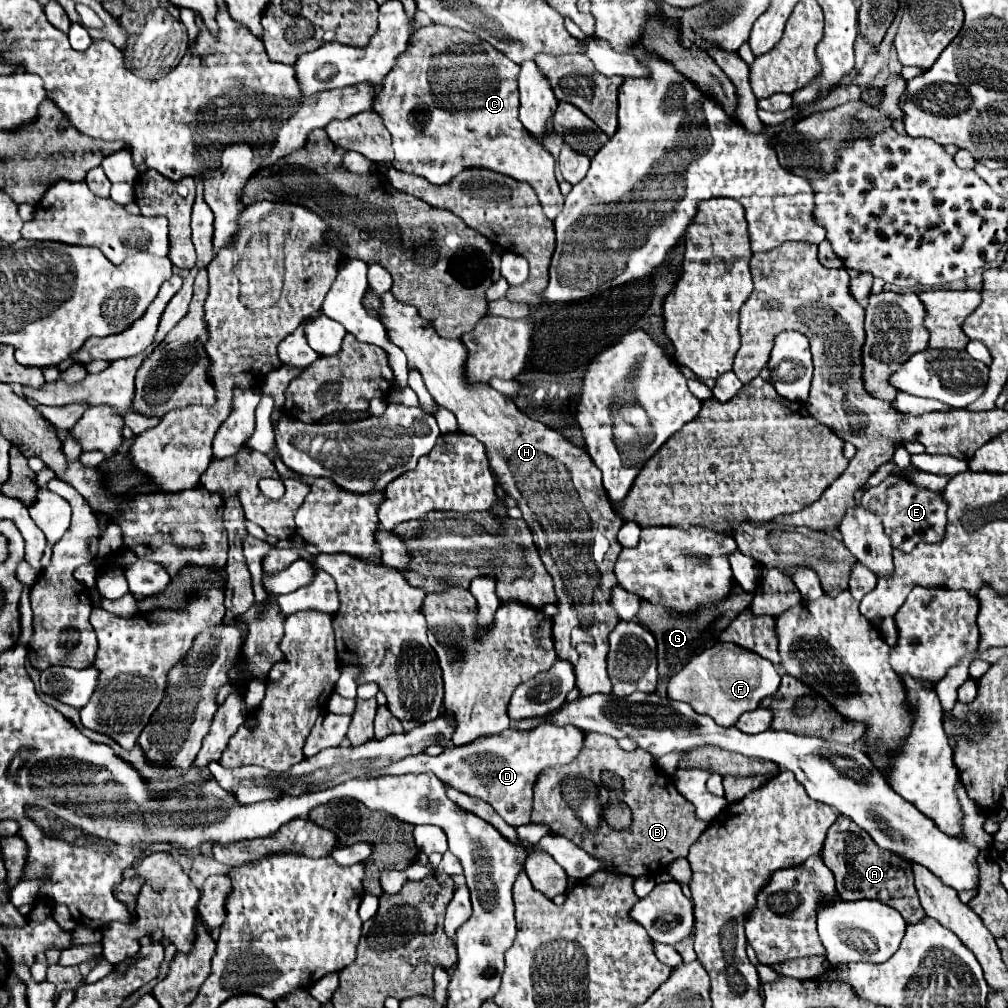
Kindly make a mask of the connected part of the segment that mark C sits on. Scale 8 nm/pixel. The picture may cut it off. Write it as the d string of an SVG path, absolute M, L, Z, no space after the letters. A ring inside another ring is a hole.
M437 23L421 27L415 33L415 43L411 43L411 51L407 51L407 55L401 55L397 59L395 67L391 69L391 73L387 75L385 89L381 87L379 93L375 93L373 111L379 113L379 117L383 119L385 129L391 133L391 139L393 139L395 159L391 161L391 167L395 167L399 171L405 171L405 173L413 173L413 175L425 177L433 185L445 185L445 183L449 183L453 177L457 177L465 169L489 169L489 171L501 173L501 175L509 175L509 177L513 177L517 181L531 183L531 187L535 187L535 193L539 195L539 201L543 205L543 213L549 219L555 219L559 215L559 211L563 209L563 195L559 191L559 185L557 185L557 179L555 179L555 171L553 171L555 161L553 161L551 153L545 147L543 147L543 151L539 151L539 147L535 147L535 143L531 143L531 135L527 135L527 131L523 131L523 125L519 123L519 117L517 117L519 115L517 113L517 109L519 109L519 91L517 91L515 83L517 83L517 77L519 77L519 65L513 63L511 59L507 59L501 51L493 49L487 43L477 43L477 41L467 39L467 37L455 37L451 41L443 41L443 35L471 35L471 33L465 33L465 31L459 31L459 29L451 29L451 27L439 27Z

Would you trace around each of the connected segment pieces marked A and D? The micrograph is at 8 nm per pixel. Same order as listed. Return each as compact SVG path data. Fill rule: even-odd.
M839 817L831 829L827 831L823 843L823 861L831 869L837 893L841 899L855 901L855 899L877 899L901 913L907 923L919 923L925 917L925 911L919 903L917 889L913 885L913 871L909 863L903 859L895 859L895 855L887 855L887 851L875 847L875 843L847 817Z
M547 723L531 731L507 729L491 739L481 739L471 747L447 747L437 757L431 757L427 753L409 755L377 771L369 771L365 777L433 771L437 779L441 779L445 785L463 791L471 797L487 801L511 827L519 827L529 823L531 805L533 805L533 785L541 769L549 765L571 763L571 759L581 751L581 747L583 747L583 731L579 731L575 725Z

